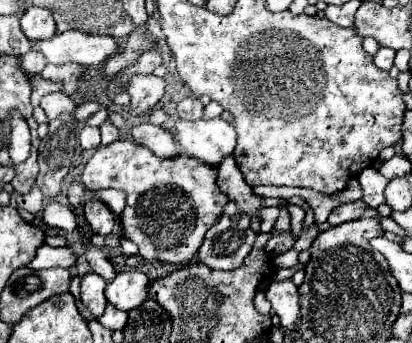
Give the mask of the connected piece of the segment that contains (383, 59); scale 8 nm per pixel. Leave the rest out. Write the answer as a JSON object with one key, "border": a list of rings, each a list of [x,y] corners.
{"border":[[[380,47],[378,53],[374,55],[374,65],[382,71],[390,71],[392,67],[392,61],[394,61],[394,55],[396,51],[394,49],[388,49],[388,47]]]}

